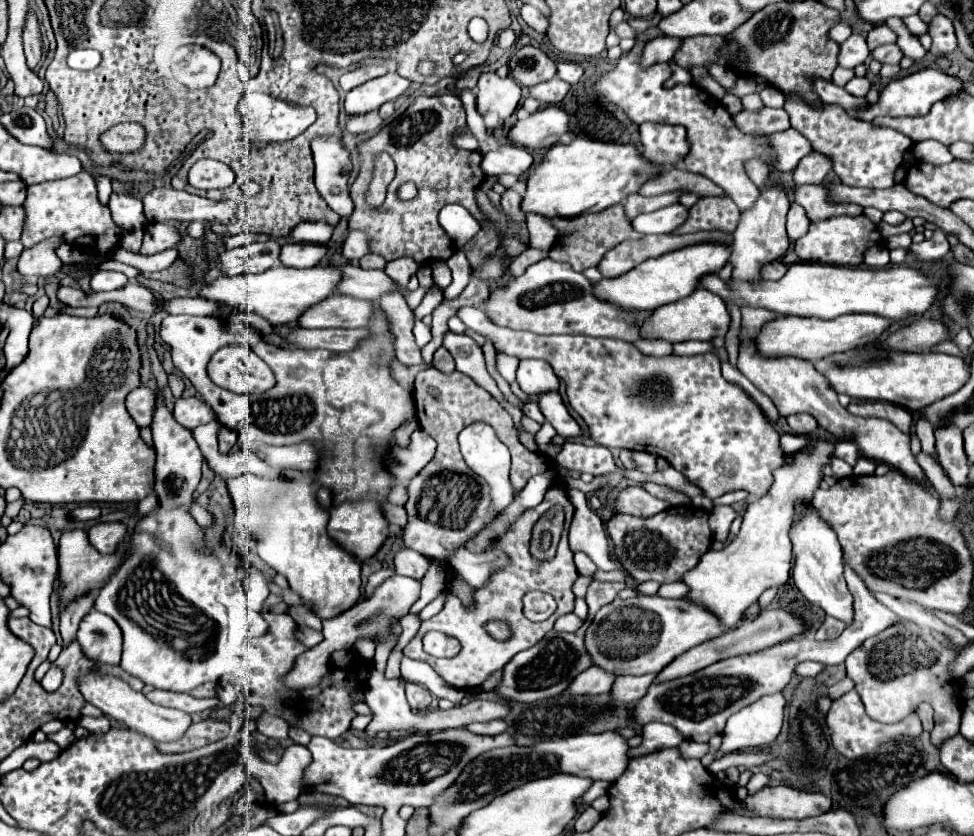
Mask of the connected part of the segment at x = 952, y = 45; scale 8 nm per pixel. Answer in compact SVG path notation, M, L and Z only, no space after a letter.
M946 16L936 18L936 22L929 24L928 33L932 38L932 46L930 52L940 58L940 56L948 56L950 52L956 50L956 34L954 34L954 26L952 20Z

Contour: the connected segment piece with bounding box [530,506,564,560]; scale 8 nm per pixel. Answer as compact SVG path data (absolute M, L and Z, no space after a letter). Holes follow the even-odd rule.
M552 506L546 514L542 514L542 518L534 524L534 532L532 532L532 540L530 540L530 554L534 558L540 558L540 560L548 560L548 558L554 558L556 554L556 546L560 542L560 534L562 534L562 528L564 528L564 508L562 506ZM544 530L550 530L552 532L552 546L550 550L542 552L540 550L540 536Z

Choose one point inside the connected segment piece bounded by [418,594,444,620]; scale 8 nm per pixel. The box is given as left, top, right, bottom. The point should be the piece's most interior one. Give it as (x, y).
(434, 606)

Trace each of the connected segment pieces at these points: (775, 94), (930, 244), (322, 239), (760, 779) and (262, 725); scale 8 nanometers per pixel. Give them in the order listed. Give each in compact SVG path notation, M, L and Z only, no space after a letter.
M770 86L764 88L760 92L760 98L762 98L762 102L766 106L772 106L772 108L782 108L784 106L784 94L780 90L776 90L776 88L770 88Z
M936 230L930 240L924 240L920 244L912 244L908 248L908 256L918 262L932 262L932 260L944 258L948 254L948 250L950 250L950 244L946 240L946 234L942 230Z
M301 222L286 239L293 242L316 242L316 244L328 244L332 238L334 226L326 222Z
M754 774L752 778L750 778L750 782L748 782L748 792L752 794L752 792L758 792L758 790L762 790L764 786L768 786L770 784L770 776L766 776L766 774Z
M266 716L258 722L258 732L266 734L272 740L284 740L284 738L288 738L288 724L280 718L268 718Z

